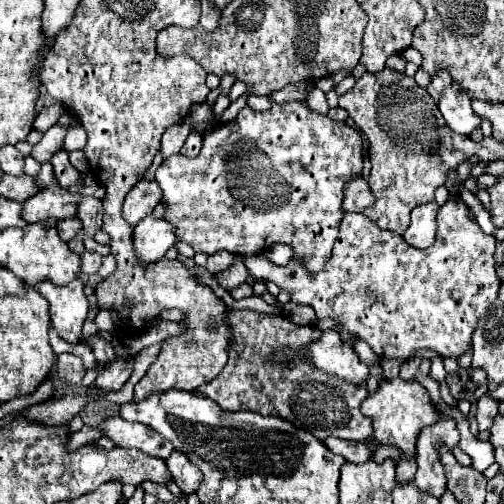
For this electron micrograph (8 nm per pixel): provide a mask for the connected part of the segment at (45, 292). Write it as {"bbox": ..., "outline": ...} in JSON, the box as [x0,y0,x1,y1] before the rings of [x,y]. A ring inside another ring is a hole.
{"bbox":[37,278,89,344],"outline":[[[75,278],[67,286],[53,286],[51,282],[41,282],[37,290],[49,302],[49,316],[53,328],[61,334],[63,340],[77,344],[81,340],[83,324],[89,314],[89,300],[83,292],[81,278]]]}

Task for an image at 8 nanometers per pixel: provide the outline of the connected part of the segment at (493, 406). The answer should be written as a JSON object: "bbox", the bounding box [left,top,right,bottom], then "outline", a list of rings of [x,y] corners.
{"bbox":[477,394,499,430],"outline":[[[489,394],[481,396],[481,400],[477,402],[477,422],[479,422],[479,430],[489,430],[489,426],[493,424],[493,418],[499,412],[499,402],[493,400]]]}

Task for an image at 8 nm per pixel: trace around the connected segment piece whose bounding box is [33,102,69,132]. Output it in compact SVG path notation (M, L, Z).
M55 102L55 104L43 108L43 110L37 114L33 128L35 128L35 130L41 130L41 132L47 132L53 124L57 124L57 120L59 120L63 114L69 114L69 110L67 110L63 104Z

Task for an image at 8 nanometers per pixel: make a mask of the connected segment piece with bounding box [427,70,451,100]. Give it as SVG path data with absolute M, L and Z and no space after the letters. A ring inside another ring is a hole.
M439 70L439 72L431 74L431 82L429 82L429 86L427 86L427 92L437 100L437 98L441 96L443 86L447 86L447 82L449 82L449 80L451 80L451 78L447 76L447 72L445 72L445 70Z

